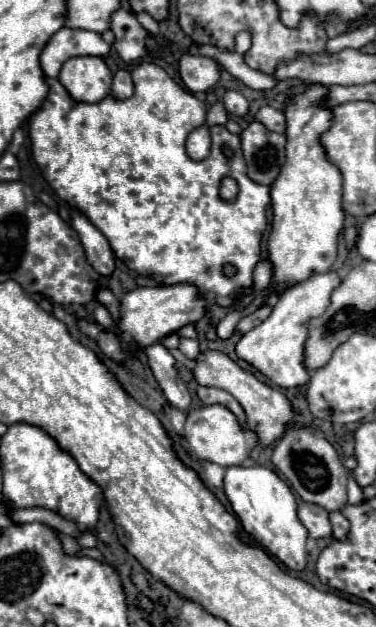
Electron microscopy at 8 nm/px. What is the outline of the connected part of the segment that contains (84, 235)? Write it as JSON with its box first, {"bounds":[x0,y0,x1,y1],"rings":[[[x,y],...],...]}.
{"bounds":[72,212,114,278],"rings":[[[72,212],[72,228],[76,228],[76,232],[84,244],[88,264],[92,264],[92,268],[96,268],[96,272],[100,272],[100,276],[110,278],[114,272],[114,256],[112,256],[110,244],[104,238],[104,234],[96,226],[92,226],[86,216],[82,216],[78,212]]]}

